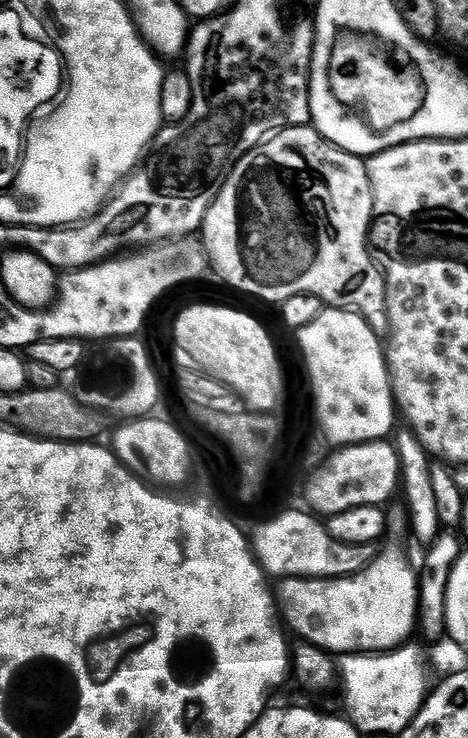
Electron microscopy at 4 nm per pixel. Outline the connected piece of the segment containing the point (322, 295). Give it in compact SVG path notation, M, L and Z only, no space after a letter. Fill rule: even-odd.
M305 126L303 128L281 128L279 132L268 137L263 144L256 148L251 148L244 157L232 168L232 173L226 178L226 182L208 208L208 213L204 216L202 225L202 239L204 247L210 257L211 267L216 268L216 272L232 288L237 288L240 292L245 292L248 296L257 296L260 300L269 300L272 304L283 305L295 296L306 296L315 298L317 301L325 300L325 305L334 308L346 308L361 313L365 320L376 322L382 316L382 304L376 299L381 299L382 289L385 287L383 271L376 263L373 253L370 251L370 229L373 222L372 207L374 198L372 197L372 187L368 177L367 163L361 157L343 152L335 144L331 144L324 136L316 131L315 127Z

